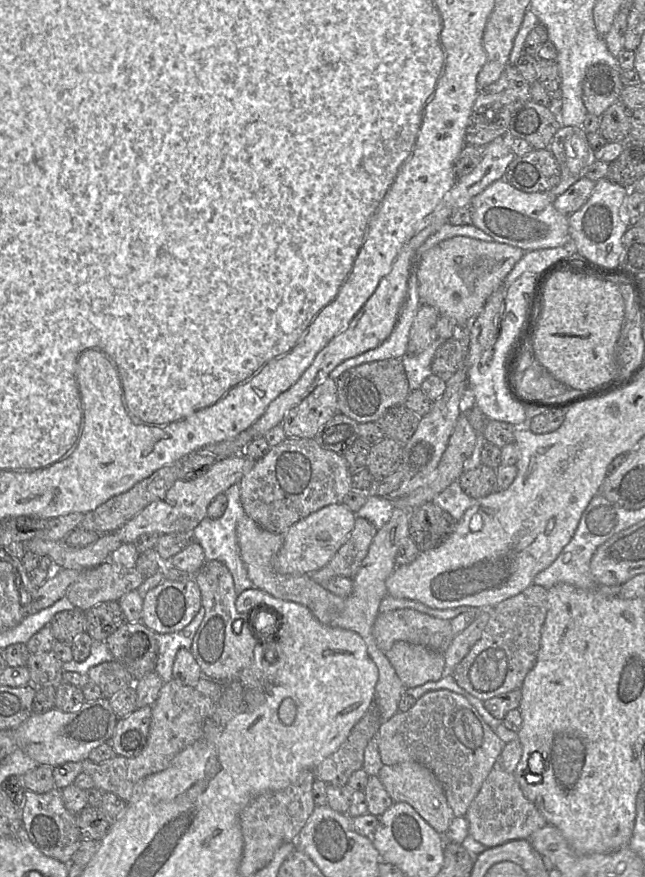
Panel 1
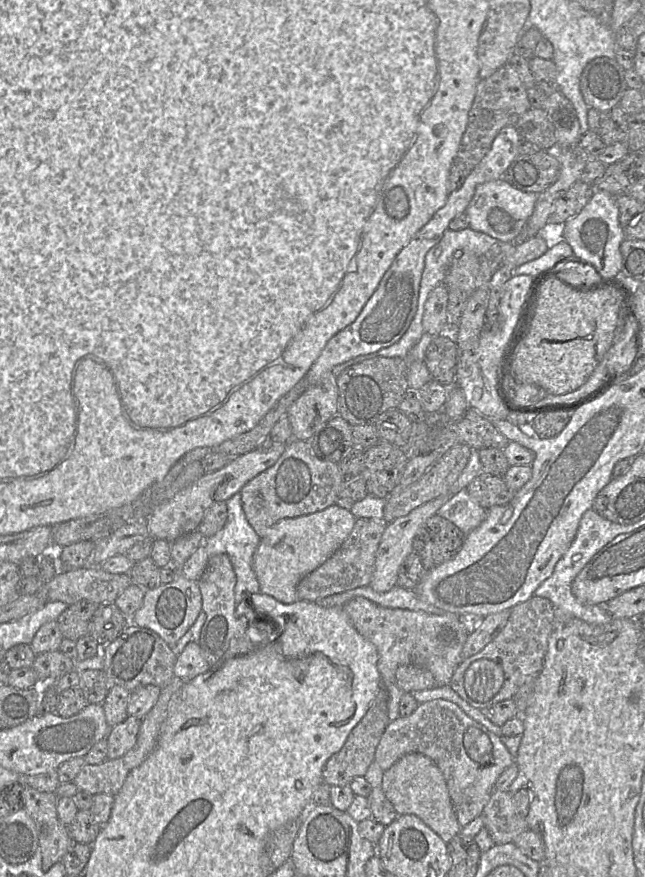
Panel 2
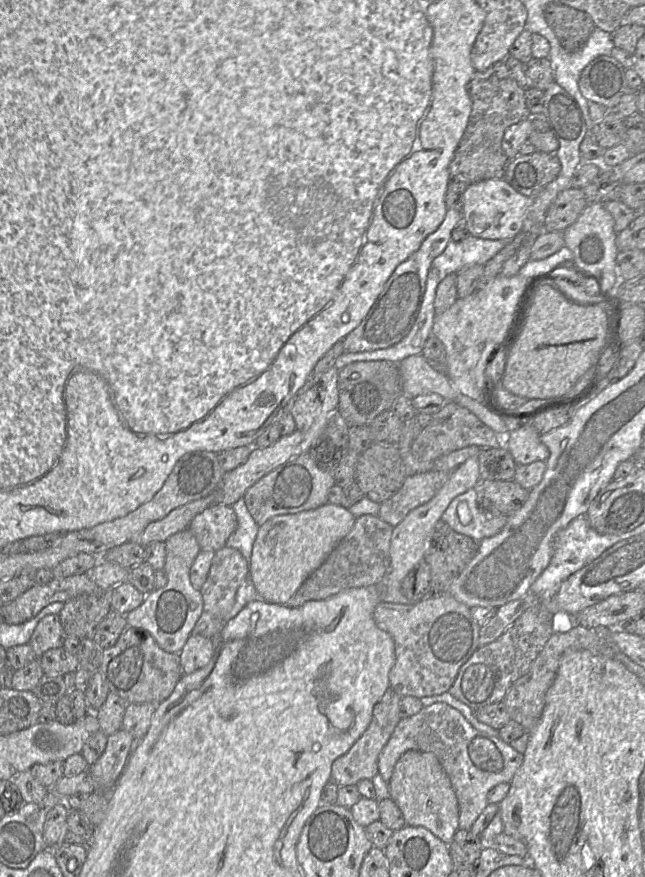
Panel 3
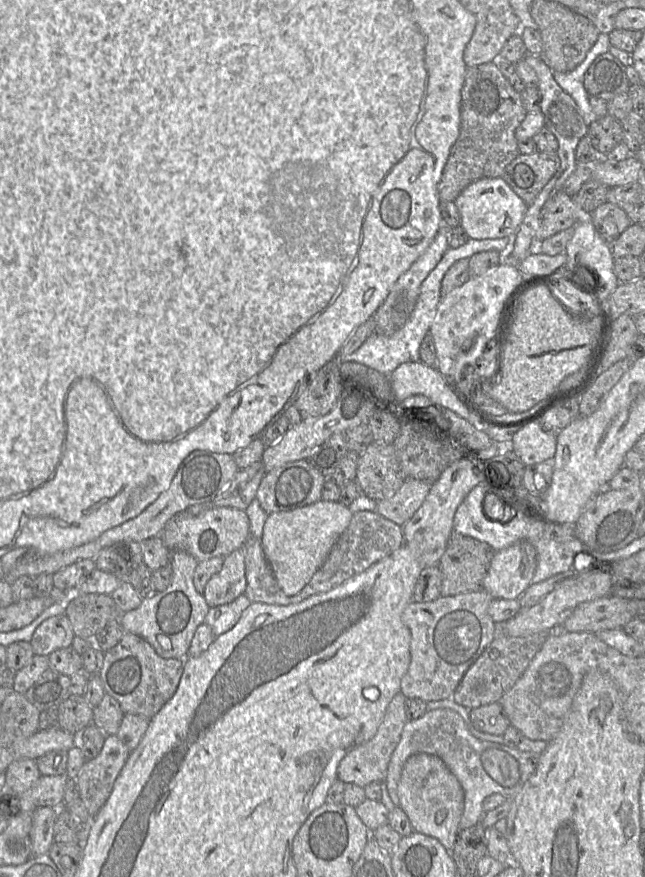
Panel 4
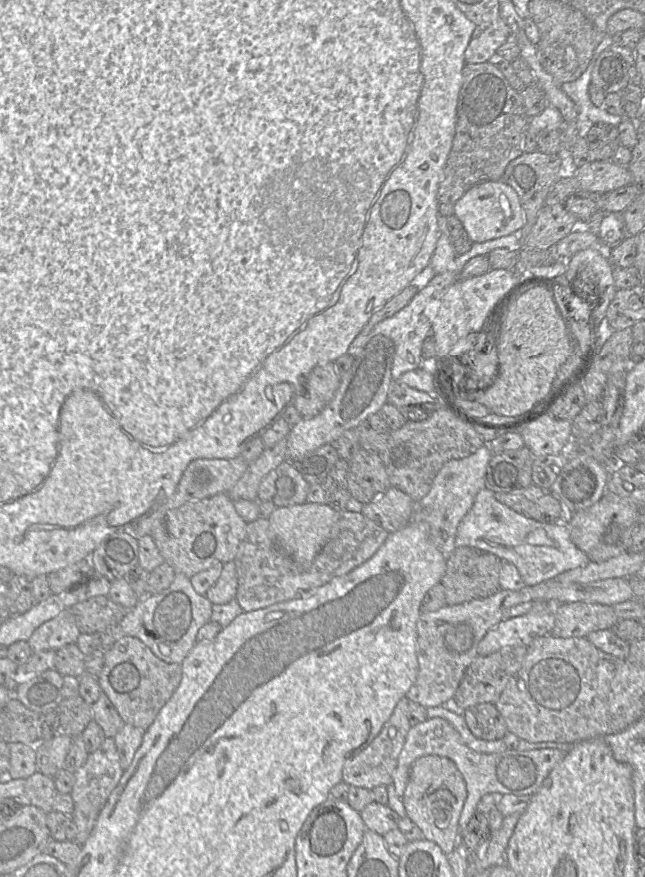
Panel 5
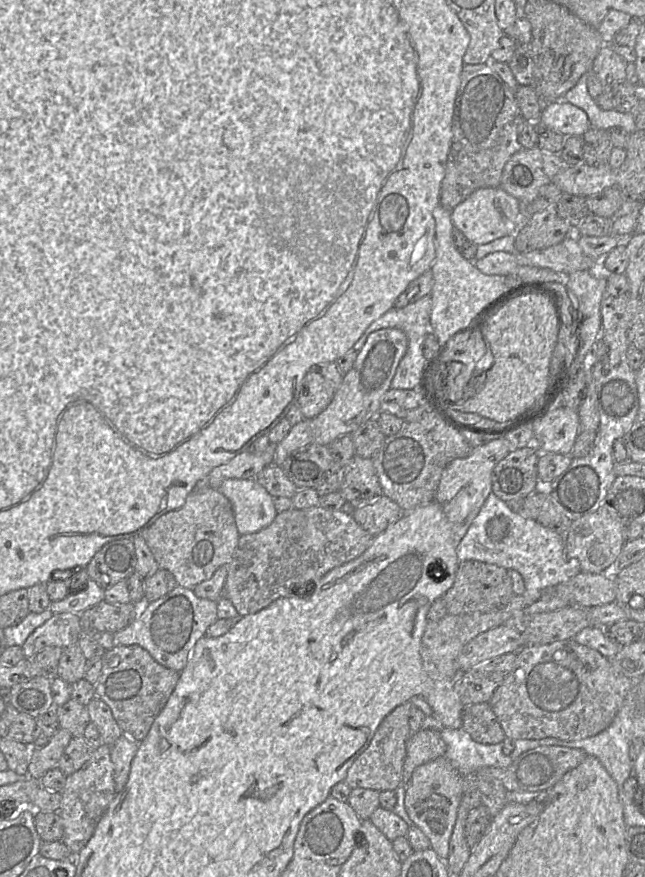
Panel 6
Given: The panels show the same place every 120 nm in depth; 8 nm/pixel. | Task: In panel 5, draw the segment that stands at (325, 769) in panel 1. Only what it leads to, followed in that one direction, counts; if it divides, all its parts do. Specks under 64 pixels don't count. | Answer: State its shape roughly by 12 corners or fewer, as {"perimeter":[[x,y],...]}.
{"perimeter":[[402,697],[372,742],[345,762],[342,781],[392,784],[411,727]]}

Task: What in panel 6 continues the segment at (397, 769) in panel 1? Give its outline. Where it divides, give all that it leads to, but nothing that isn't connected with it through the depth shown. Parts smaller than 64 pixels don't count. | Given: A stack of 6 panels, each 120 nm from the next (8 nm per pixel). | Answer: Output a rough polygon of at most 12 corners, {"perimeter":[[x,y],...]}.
{"perimeter":[[445,757],[413,770],[404,804],[445,861],[464,776]]}

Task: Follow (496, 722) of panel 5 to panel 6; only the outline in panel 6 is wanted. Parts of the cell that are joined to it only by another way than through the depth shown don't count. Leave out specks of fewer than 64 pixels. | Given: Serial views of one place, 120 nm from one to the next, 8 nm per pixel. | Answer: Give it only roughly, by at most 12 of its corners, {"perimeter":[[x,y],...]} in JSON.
{"perimeter":[[489,703],[465,706],[462,729],[481,744],[505,733]]}

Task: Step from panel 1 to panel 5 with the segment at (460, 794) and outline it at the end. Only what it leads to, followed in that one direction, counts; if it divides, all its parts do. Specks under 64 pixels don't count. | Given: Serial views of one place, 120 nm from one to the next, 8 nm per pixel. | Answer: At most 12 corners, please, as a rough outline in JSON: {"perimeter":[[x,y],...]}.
{"perimeter":[[447,720],[411,726],[393,772],[402,798],[413,762],[450,759],[467,797],[459,832],[485,794],[535,794],[565,751],[484,754]]}

